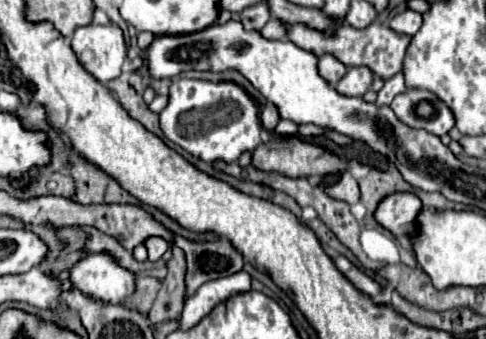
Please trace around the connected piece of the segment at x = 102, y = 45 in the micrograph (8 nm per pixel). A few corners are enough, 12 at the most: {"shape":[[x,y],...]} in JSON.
{"shape":[[116,24],[78,28],[72,50],[100,82],[118,78],[126,42]]}

